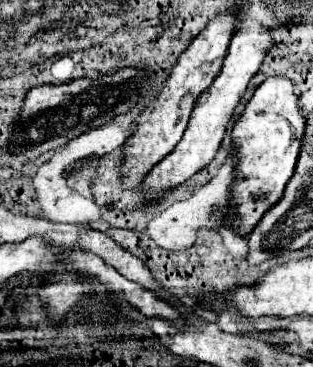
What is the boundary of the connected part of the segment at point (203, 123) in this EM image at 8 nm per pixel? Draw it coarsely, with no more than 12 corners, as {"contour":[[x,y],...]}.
{"contour":[[244,19],[222,71],[196,99],[182,141],[144,177],[162,199],[214,159],[270,47]]}

